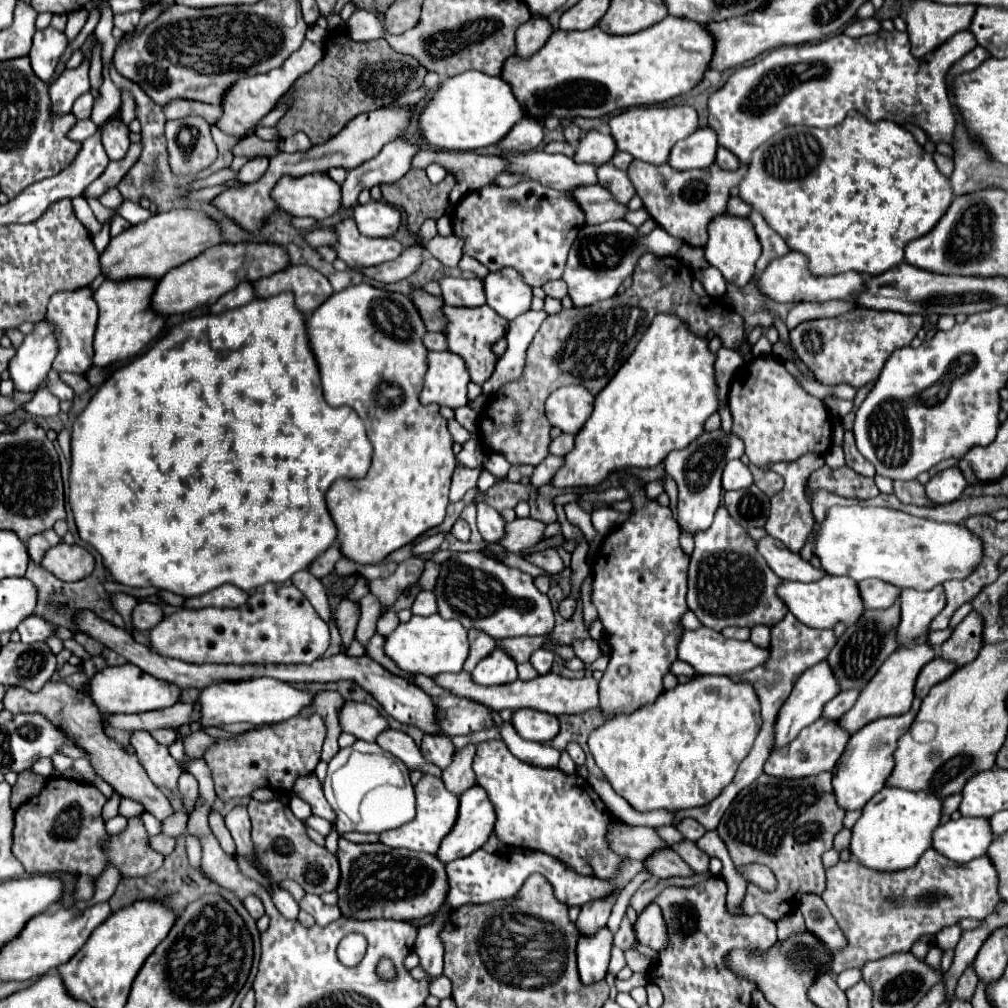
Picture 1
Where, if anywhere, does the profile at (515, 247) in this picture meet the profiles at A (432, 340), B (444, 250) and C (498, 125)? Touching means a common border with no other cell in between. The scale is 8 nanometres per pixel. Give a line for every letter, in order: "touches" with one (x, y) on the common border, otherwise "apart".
A: apart
B: touches (461, 241)
C: apart

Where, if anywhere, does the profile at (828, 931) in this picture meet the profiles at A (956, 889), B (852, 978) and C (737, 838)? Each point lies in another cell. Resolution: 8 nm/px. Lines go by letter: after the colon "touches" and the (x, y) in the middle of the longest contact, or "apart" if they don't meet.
A: touches (836, 923)
B: apart
C: touches (806, 893)

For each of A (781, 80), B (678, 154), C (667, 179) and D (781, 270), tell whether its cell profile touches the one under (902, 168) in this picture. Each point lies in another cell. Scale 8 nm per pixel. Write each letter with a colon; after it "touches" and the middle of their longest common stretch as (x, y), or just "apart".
A: touches (826, 127)
B: apart
C: touches (743, 175)
D: touches (824, 275)

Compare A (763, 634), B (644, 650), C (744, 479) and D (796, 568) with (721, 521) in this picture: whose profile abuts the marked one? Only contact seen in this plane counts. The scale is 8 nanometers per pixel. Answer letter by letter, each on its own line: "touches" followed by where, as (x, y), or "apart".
A: touches (761, 624)
B: touches (687, 585)
C: apart
D: touches (766, 562)

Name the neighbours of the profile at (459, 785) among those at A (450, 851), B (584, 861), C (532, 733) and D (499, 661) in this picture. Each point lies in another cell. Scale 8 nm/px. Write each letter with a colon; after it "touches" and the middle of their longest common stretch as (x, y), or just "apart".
A: touches (467, 789)
B: touches (472, 766)
C: apart
D: apart

